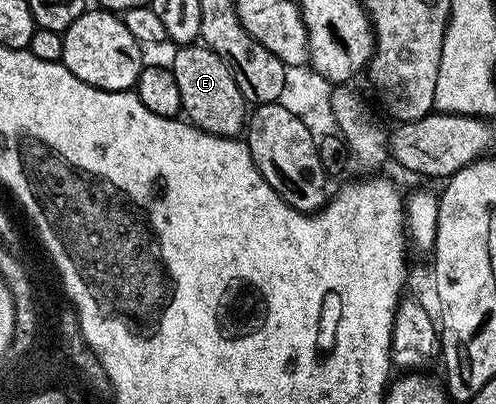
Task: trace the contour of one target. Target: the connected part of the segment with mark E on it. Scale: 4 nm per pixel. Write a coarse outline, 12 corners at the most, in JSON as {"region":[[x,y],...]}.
{"region":[[200,42],[170,67],[180,107],[203,132],[239,137],[246,101],[230,66]]}

